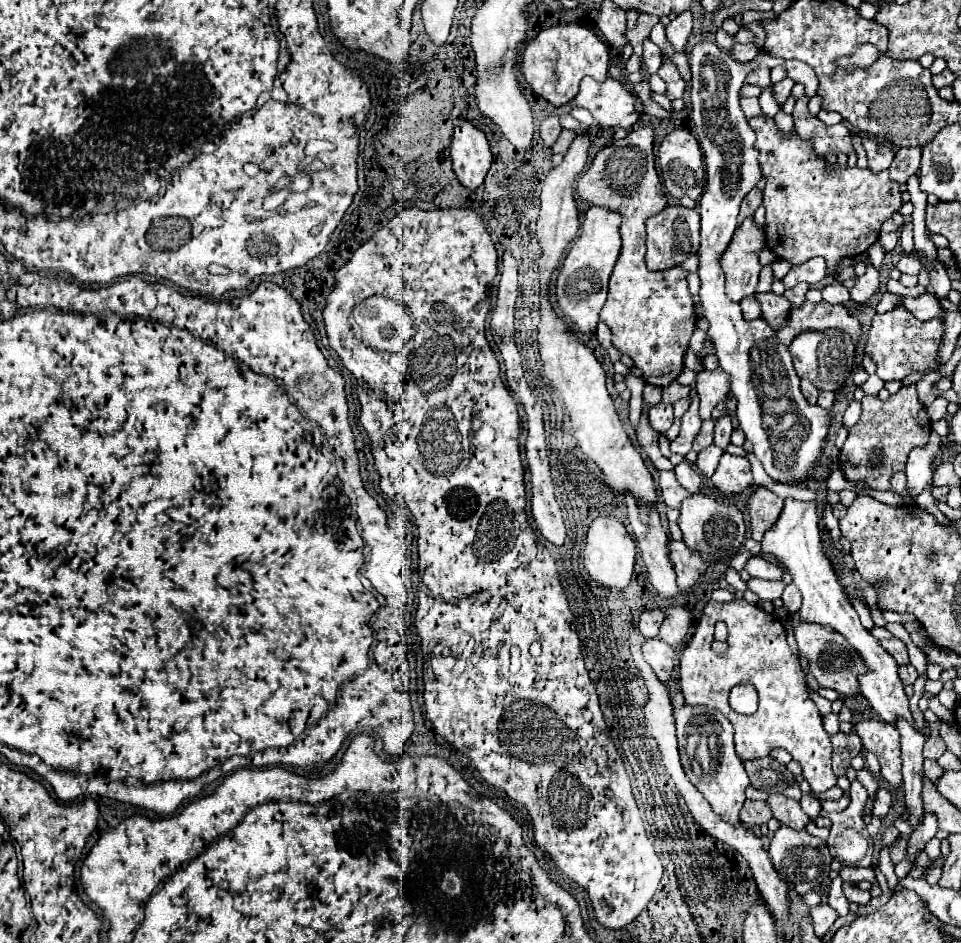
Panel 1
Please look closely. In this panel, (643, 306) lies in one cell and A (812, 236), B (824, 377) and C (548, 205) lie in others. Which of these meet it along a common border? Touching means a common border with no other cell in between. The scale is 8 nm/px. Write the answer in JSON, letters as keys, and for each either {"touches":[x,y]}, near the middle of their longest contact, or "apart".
{"A":"apart","B":"apart","C":{"touches":[576,183]}}

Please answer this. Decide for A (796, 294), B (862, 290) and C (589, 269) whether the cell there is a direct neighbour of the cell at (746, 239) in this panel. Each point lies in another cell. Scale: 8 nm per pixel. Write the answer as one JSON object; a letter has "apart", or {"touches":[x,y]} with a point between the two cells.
{"A":"apart","B":"apart","C":"apart"}

